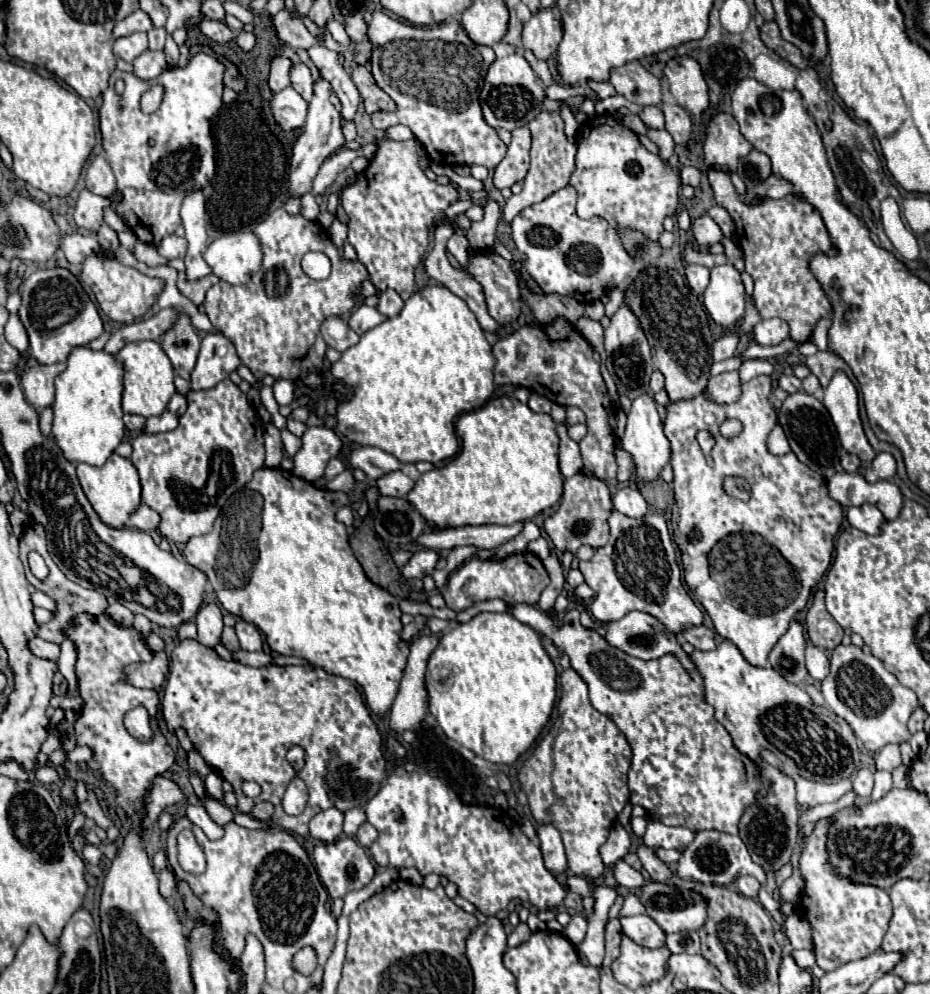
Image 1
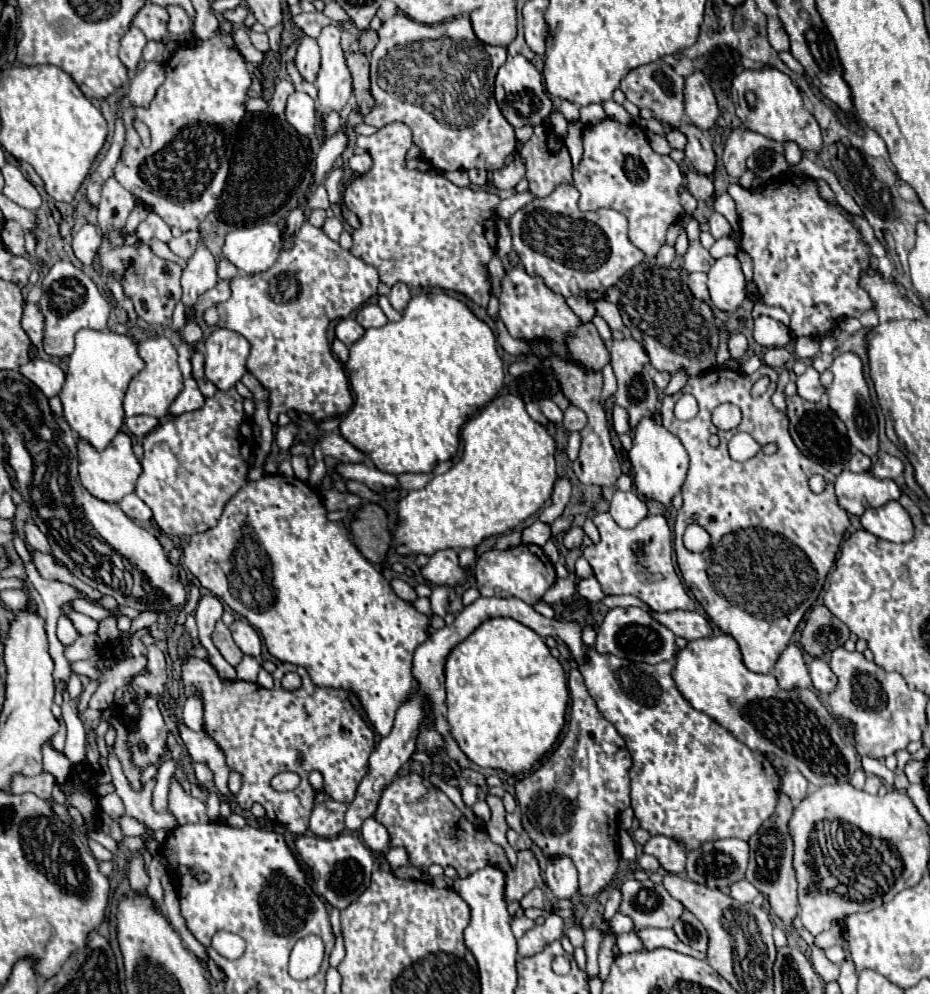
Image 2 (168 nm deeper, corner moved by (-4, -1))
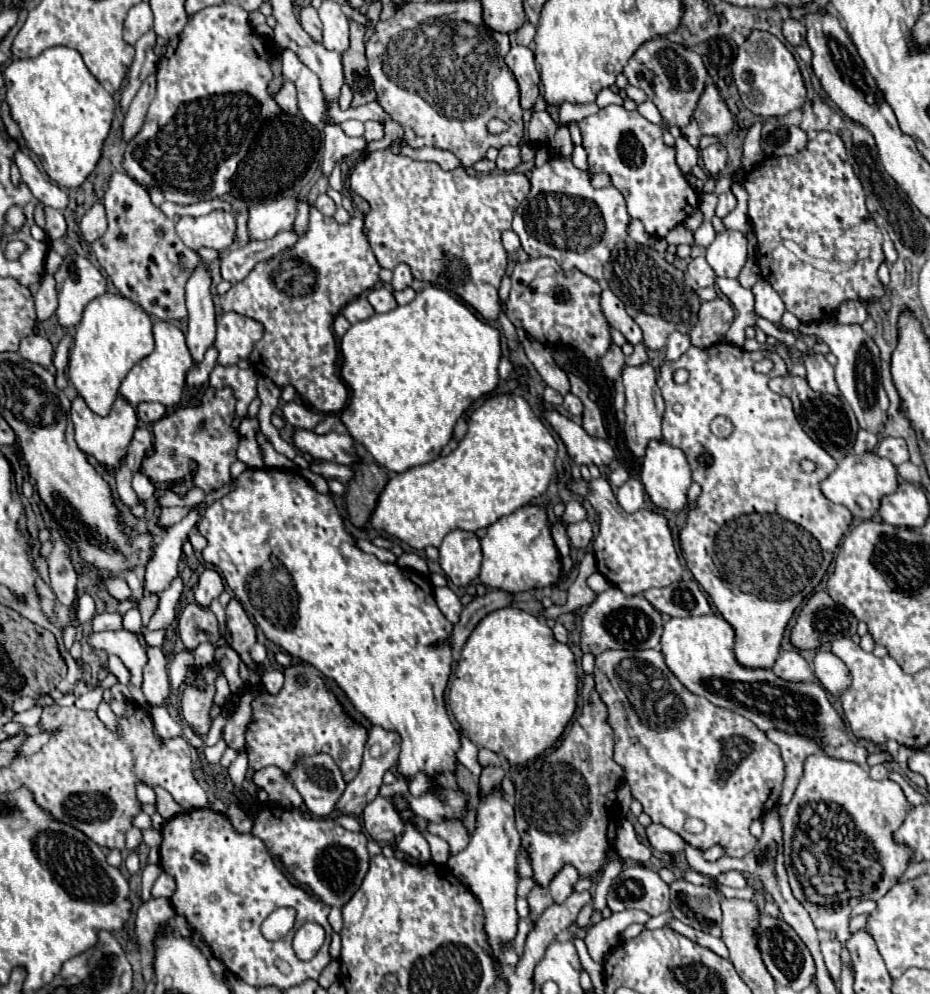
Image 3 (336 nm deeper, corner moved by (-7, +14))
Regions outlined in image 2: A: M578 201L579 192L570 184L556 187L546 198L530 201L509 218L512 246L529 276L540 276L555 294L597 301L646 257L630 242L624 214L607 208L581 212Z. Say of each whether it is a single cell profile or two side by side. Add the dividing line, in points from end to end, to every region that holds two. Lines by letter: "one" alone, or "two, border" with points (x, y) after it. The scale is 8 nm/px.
A: one

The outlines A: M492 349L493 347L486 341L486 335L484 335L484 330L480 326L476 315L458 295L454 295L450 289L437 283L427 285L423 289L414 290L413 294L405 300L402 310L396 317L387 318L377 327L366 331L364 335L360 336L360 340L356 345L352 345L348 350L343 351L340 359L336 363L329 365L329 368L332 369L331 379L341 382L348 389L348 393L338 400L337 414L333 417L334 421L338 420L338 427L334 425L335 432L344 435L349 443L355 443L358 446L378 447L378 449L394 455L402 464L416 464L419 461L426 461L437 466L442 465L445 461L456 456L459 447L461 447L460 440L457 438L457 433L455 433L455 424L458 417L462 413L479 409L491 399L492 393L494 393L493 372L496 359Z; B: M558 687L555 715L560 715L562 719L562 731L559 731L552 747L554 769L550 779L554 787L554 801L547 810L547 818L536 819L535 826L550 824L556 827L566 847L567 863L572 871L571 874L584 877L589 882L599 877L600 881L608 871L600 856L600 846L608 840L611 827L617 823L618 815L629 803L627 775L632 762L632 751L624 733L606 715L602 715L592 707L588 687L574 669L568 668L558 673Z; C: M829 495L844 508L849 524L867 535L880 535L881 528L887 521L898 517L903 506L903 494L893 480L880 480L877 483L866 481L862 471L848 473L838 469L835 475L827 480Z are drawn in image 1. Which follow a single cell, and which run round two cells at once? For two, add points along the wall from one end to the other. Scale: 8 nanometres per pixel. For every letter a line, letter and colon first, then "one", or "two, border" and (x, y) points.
A: one
B: one
C: two, border (844, 509), (852, 505), (873, 504), (887, 520)

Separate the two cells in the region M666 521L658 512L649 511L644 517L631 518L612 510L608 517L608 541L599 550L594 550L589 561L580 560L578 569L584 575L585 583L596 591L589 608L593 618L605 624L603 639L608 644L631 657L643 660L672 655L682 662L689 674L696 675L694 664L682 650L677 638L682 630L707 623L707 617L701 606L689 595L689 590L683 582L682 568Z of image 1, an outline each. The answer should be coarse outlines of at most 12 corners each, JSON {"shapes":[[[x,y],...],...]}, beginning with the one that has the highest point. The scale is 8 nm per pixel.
{"shapes":[[[612,510],[578,567],[595,620],[707,623],[666,521]],[[649,613],[605,623],[603,639],[643,660],[672,655],[691,675],[678,636]]]}

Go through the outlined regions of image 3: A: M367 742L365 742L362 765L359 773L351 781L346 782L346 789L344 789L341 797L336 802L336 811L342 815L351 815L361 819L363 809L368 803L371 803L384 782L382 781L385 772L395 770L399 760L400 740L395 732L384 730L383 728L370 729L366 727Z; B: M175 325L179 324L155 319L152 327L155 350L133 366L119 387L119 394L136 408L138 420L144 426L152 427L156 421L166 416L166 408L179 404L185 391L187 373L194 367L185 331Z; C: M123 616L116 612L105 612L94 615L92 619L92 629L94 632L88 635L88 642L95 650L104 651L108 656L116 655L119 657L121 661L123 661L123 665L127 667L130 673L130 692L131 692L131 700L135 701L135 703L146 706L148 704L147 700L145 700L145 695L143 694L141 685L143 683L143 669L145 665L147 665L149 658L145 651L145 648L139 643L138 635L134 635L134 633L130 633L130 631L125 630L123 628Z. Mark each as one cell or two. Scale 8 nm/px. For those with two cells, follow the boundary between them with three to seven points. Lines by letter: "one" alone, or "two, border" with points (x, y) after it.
A: one
B: two, border (135, 407), (144, 401), (156, 401), (165, 408)
C: two, border (124, 628), (109, 630), (94, 632)

